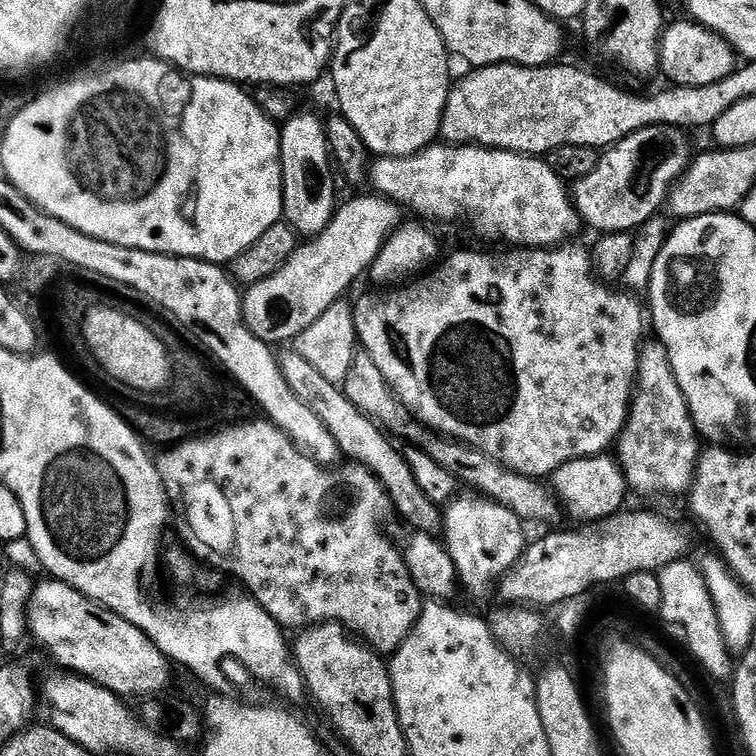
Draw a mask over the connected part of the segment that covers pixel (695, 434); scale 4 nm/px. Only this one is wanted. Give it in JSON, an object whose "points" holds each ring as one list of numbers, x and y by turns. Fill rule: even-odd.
{"points":[[659,342,645,343,640,349,640,361,636,364,632,407,614,448,620,469,624,471,624,477,628,479,629,489,633,493,641,492,644,496,682,495,683,497,691,489,692,483,696,481,696,467,702,451,700,440,702,441,702,436,695,421,692,420,687,398,676,381,676,375,672,373,668,352]]}

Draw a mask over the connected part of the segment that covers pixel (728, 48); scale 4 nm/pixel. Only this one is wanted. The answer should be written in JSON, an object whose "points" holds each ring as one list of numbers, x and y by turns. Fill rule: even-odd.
{"points":[[693,20,669,23,661,35,660,70,673,85,702,87,718,83,731,75,738,64,738,56,733,45,713,30]]}

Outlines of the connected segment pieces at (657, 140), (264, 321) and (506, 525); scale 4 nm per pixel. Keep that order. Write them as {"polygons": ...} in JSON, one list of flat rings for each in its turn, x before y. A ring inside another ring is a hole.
{"polygons":[[[661,125,650,126,648,128,643,128,627,137,625,137,620,142,609,147,602,155,599,160,598,166,594,168,585,178,575,181,570,188,570,194,573,198,573,204,579,210,579,214,583,223,588,227,592,226,594,229,598,230,597,233,614,233,614,232,629,232,635,231,641,228,649,219,655,217,664,207,667,201,668,194,671,192,672,185,680,179,681,176,687,171,689,165,694,158,694,151,690,146,689,140,686,138,685,134,682,133,681,129,674,128,668,131,664,129]],[[380,194,371,195,360,196,357,200,350,201,349,204,341,203,325,232,304,242,308,244,301,243,277,272,262,278,256,284,247,285,243,293,244,322,258,339,264,340,271,346,279,346,278,344,283,340,294,341,308,326,317,322,333,303,339,301,345,295,343,292,360,275,364,276,369,271,392,232,388,226,388,205,392,200]],[[468,496,461,500,456,498,443,509,448,553,456,567,459,583,463,587,465,584,472,592,484,592,492,583,493,587,519,564,526,551,525,521,491,498,478,499,471,500]]]}

